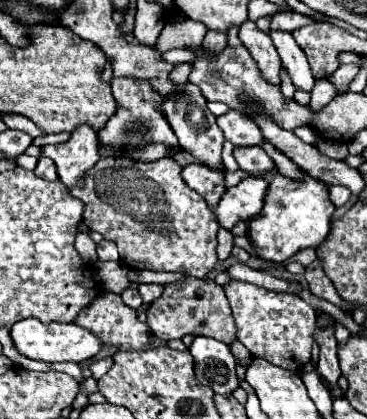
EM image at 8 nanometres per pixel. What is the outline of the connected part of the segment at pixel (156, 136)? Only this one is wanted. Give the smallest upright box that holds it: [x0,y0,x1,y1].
[99,77,177,149]

